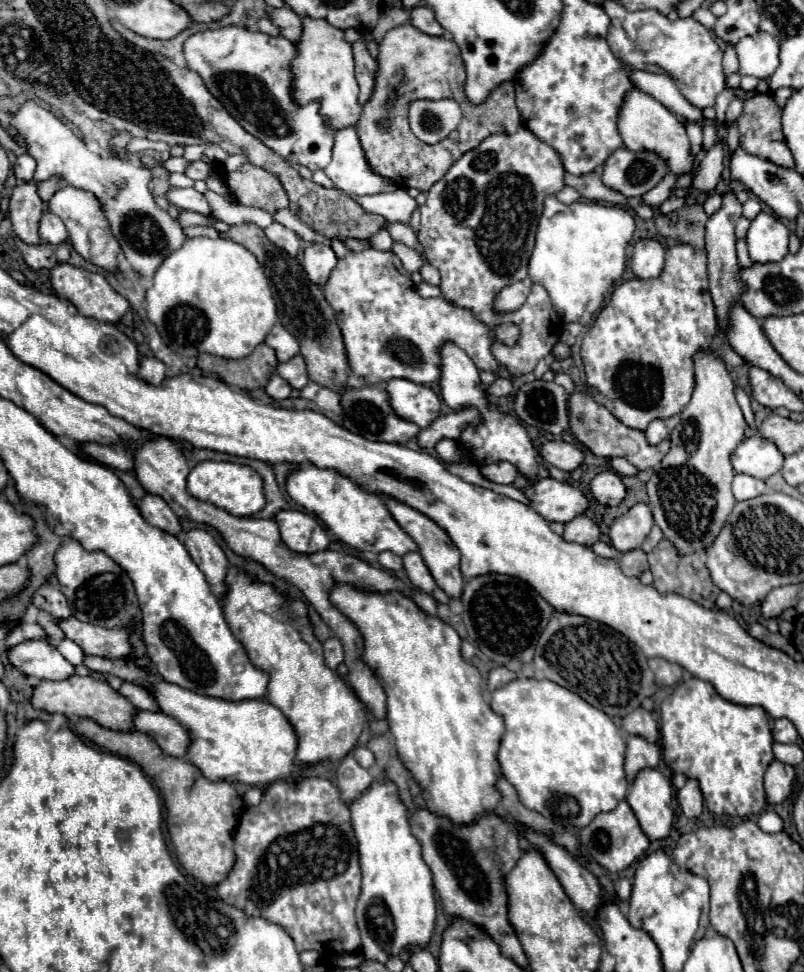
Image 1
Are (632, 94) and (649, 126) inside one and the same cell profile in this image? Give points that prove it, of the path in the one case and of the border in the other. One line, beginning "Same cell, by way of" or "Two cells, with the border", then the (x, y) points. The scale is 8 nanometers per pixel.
Same cell, by way of (636, 112)

